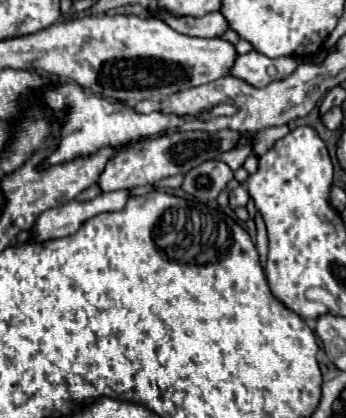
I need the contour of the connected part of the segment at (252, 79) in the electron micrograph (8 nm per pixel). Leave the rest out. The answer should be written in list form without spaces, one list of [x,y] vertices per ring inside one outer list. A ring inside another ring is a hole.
[[[249,51],[235,59],[229,75],[237,77],[253,87],[265,87],[271,81],[287,79],[299,67],[299,63],[301,61],[297,57],[269,59],[257,51]]]

